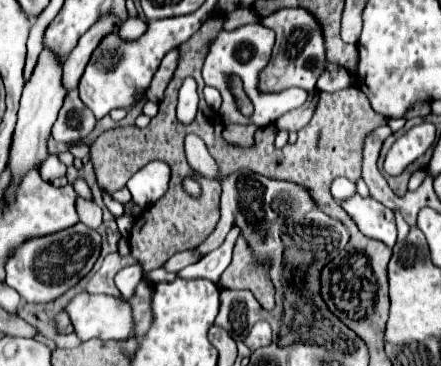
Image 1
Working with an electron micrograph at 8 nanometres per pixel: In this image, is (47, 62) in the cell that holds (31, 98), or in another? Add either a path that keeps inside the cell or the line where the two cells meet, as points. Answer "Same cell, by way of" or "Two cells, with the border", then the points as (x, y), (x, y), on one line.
Same cell, by way of (43, 80)

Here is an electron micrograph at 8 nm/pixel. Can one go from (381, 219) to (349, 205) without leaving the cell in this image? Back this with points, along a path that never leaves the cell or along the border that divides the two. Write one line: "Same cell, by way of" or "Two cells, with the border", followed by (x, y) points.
Same cell, by way of (365, 212)

